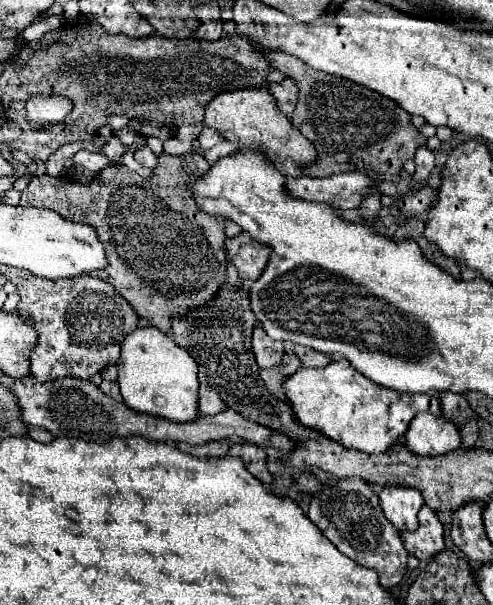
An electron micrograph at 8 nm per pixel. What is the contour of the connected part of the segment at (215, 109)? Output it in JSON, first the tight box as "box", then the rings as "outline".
{"box":[205,89,315,176],"outline":[[[241,89],[231,93],[217,95],[205,111],[207,127],[213,127],[225,135],[229,141],[239,141],[241,147],[261,147],[265,155],[277,163],[277,167],[285,176],[300,176],[315,161],[315,147],[307,141],[291,121],[275,107],[275,97],[271,97],[269,89]]]}

